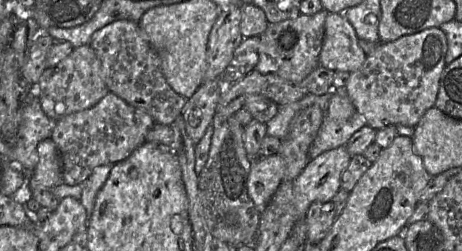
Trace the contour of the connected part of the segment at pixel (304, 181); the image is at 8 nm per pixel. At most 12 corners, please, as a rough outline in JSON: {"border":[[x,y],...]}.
{"border":[[346,145],[311,159],[293,180],[296,222],[331,202],[351,155]]}

